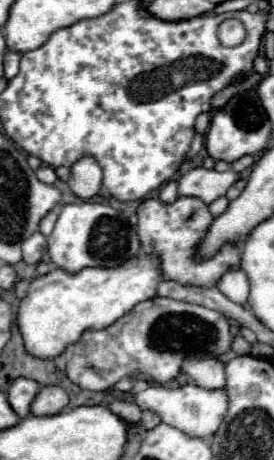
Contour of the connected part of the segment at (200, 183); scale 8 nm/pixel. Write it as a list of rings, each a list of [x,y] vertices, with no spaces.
[[[191,169],[179,179],[179,195],[187,197],[201,197],[207,205],[213,203],[217,197],[225,195],[225,191],[239,181],[239,173],[235,171],[215,171],[215,169]]]

